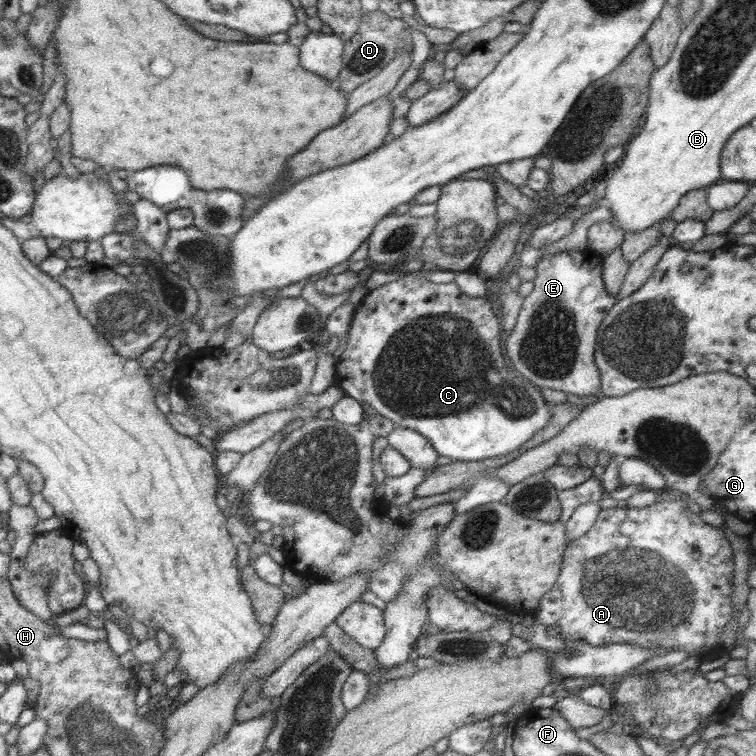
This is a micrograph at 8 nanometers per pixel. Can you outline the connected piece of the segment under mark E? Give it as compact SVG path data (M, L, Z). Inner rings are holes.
M562 250L545 253L535 263L533 288L522 299L511 332L503 340L509 368L538 388L551 388L575 396L593 394L600 397L600 376L594 363L596 332L603 317L615 304L615 298L605 290L602 279L602 257L593 250Z

